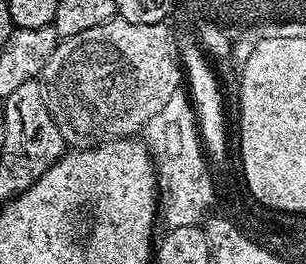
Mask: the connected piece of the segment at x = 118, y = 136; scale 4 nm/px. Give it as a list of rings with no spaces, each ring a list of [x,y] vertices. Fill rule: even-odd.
[[[120,16],[101,26],[87,28],[87,32],[79,36],[60,39],[39,78],[43,83],[47,112],[51,112],[51,120],[55,120],[61,137],[69,144],[104,144],[140,135],[155,115],[162,111],[170,95],[183,86],[180,52],[172,25],[165,22],[131,24]]]

